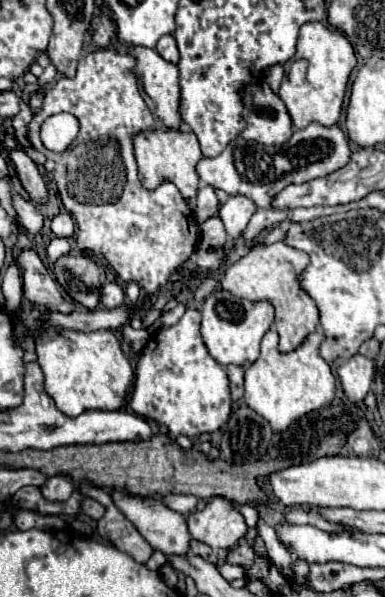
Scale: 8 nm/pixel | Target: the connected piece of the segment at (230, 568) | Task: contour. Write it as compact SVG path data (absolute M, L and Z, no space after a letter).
M224 563L224 565L218 565L218 571L220 571L222 577L228 579L228 581L234 581L234 579L242 579L242 577L244 577L242 565L230 565L230 563Z

